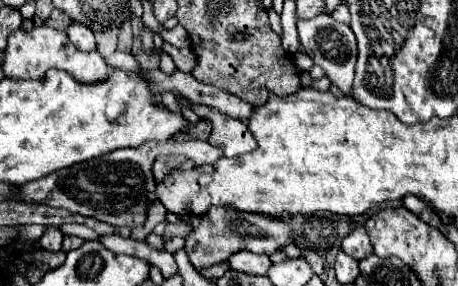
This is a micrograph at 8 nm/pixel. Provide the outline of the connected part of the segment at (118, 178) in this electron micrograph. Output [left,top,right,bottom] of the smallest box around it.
[21,140,223,228]

